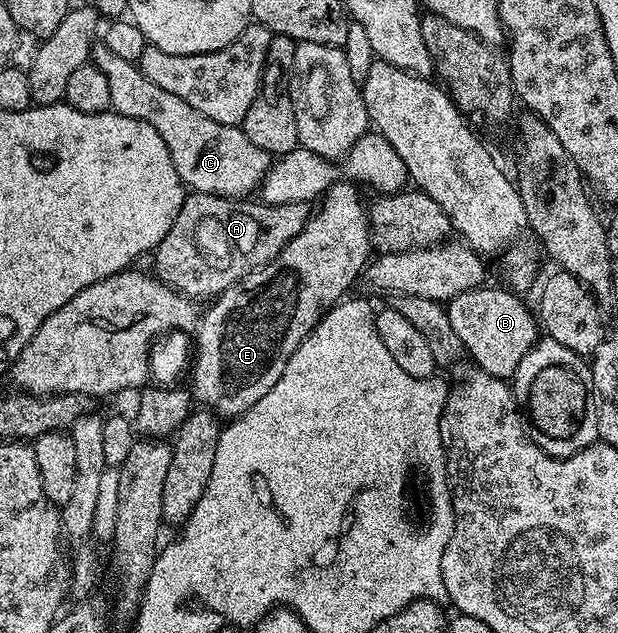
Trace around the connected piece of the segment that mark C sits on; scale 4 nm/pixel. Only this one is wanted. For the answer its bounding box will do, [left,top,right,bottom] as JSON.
[92,42,271,198]

